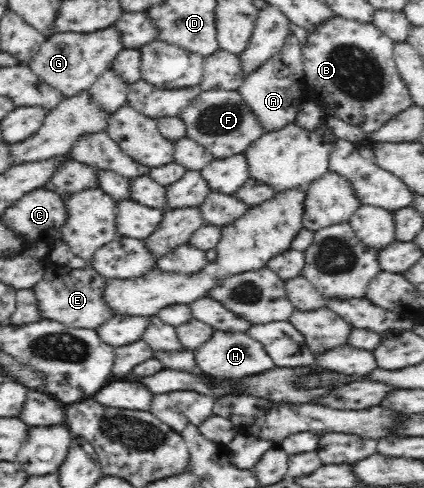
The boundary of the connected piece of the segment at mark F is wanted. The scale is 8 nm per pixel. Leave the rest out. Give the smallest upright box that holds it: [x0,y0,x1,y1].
[180,91,263,159]

